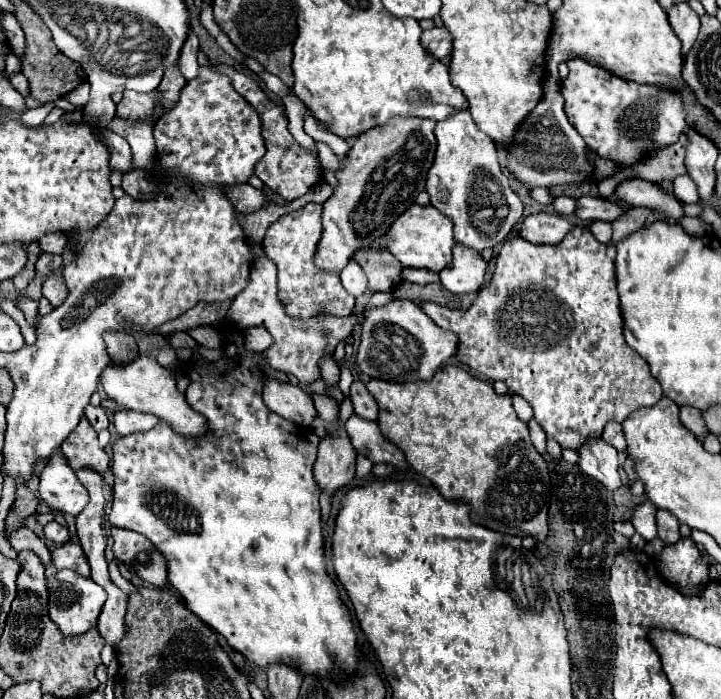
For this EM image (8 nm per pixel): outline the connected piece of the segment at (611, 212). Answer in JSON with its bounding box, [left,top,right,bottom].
[577,195,625,221]

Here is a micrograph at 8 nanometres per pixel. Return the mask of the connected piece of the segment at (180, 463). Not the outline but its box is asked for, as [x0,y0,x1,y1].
[109,325,357,679]

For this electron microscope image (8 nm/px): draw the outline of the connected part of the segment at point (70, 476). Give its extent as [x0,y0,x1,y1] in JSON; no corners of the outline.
[39,449,87,515]

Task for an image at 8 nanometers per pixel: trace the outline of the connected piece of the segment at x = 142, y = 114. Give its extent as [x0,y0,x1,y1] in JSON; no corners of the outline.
[117,91,155,119]

